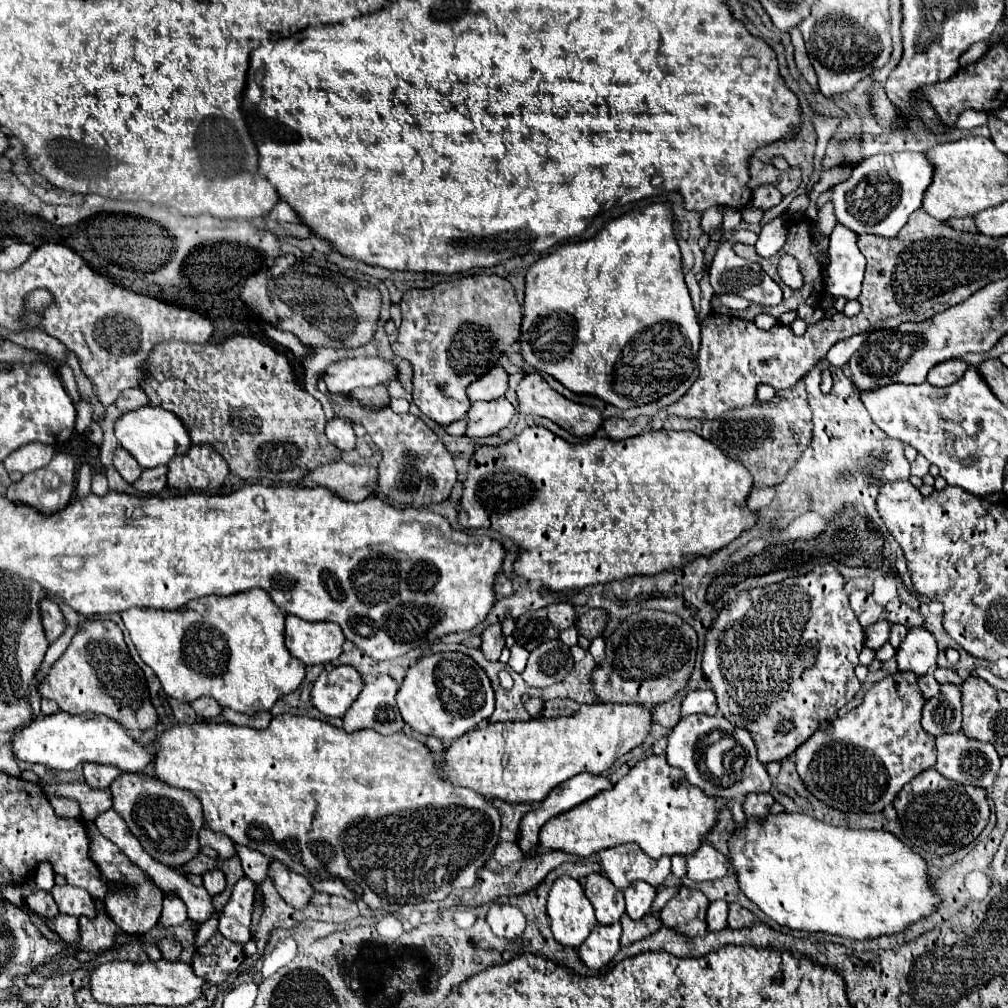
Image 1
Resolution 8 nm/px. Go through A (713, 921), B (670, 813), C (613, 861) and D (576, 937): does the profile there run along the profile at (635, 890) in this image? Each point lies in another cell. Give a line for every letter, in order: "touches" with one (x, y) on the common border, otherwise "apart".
A: apart
B: apart
C: touches (644, 881)
D: apart

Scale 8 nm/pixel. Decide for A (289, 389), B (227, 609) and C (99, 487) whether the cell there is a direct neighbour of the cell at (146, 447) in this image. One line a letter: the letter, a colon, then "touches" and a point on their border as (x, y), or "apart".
A: touches (177, 416)
B: apart
C: apart

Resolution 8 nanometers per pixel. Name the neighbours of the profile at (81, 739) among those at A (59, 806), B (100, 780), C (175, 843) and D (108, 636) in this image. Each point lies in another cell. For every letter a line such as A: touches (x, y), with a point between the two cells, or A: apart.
A: apart
B: touches (103, 764)
C: touches (131, 771)
D: touches (101, 714)

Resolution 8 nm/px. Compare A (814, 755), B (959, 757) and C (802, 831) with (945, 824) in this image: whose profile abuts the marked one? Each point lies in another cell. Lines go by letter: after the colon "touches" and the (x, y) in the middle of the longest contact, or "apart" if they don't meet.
A: touches (912, 779)
B: touches (956, 781)
C: touches (911, 846)

